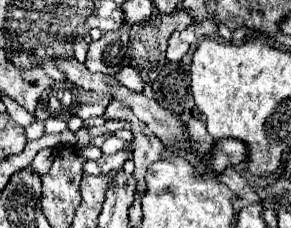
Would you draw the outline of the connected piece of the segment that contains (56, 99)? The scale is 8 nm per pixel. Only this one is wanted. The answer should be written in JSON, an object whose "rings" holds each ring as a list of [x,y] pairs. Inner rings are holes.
{"rings":[[[60,82],[54,88],[48,88],[42,92],[36,116],[42,120],[46,118],[62,118],[64,116],[78,116],[82,120],[88,120],[92,116],[102,116],[104,108],[110,104],[112,96],[98,96],[98,92],[84,90],[74,86],[72,82]]]}

